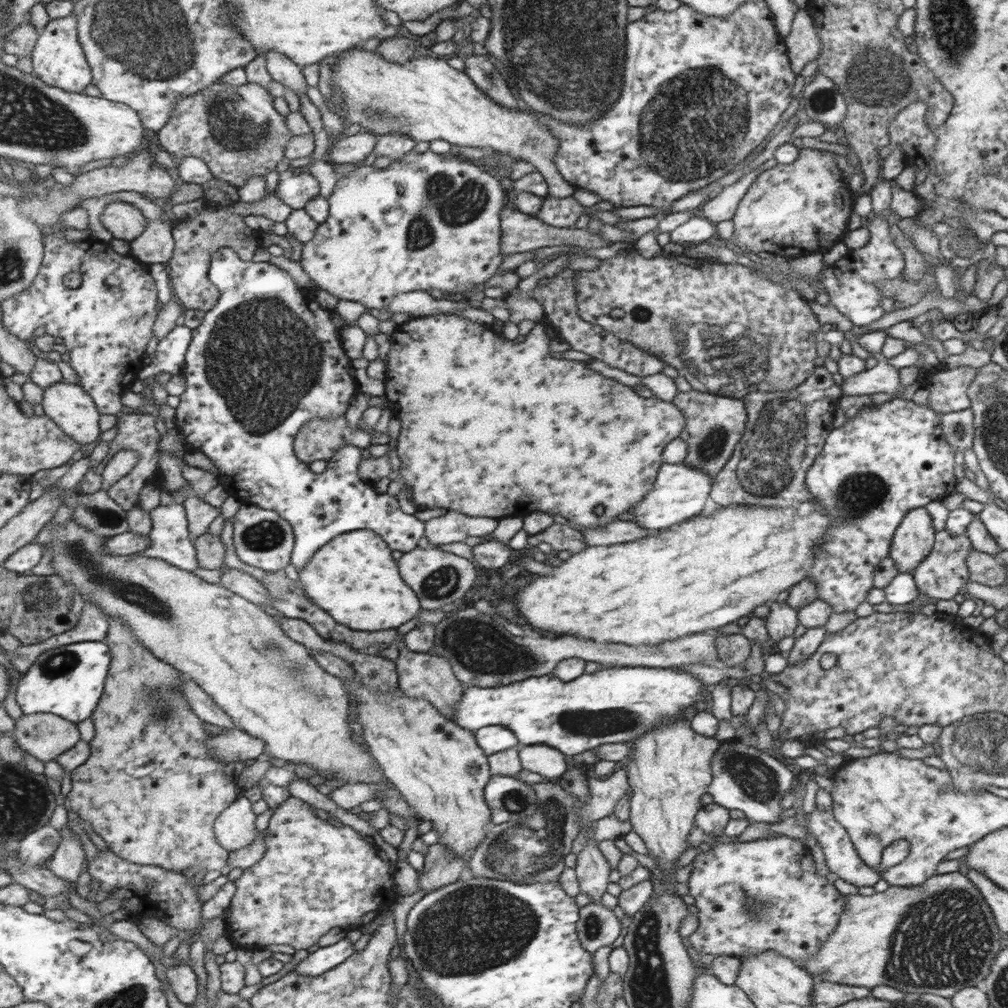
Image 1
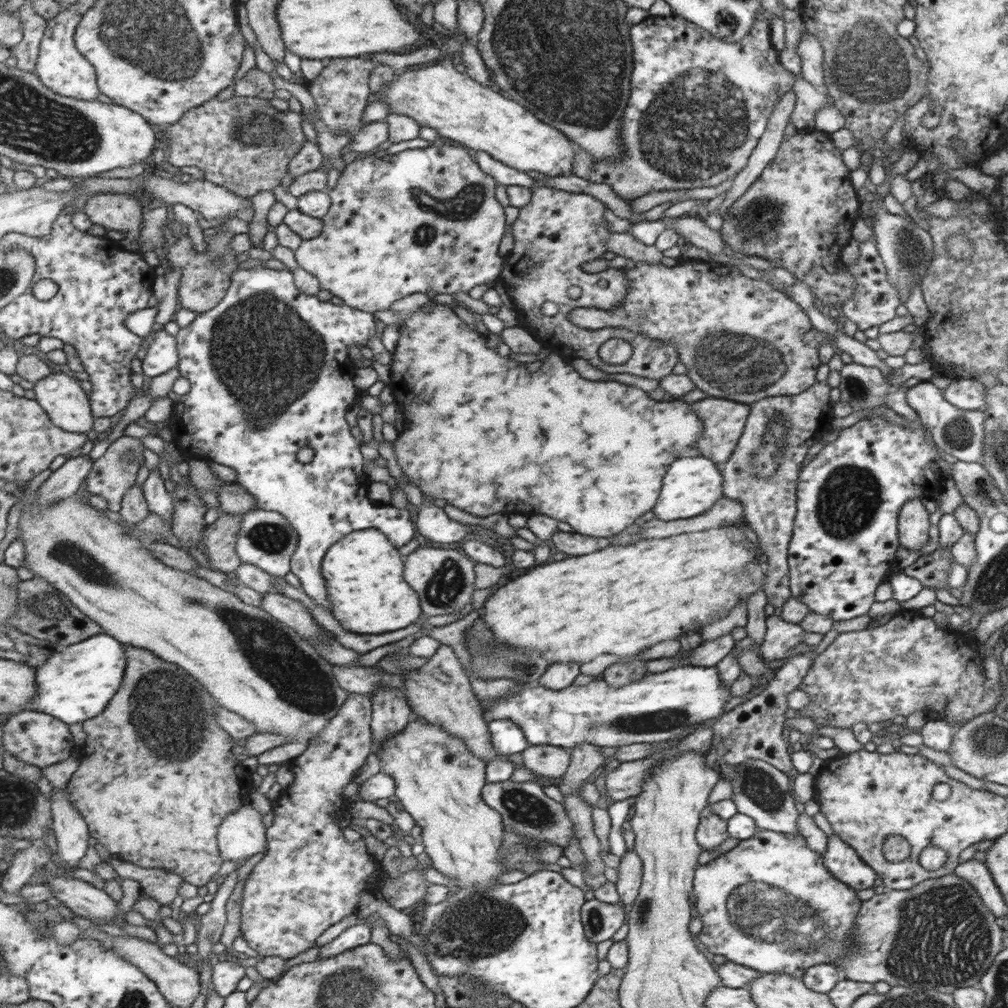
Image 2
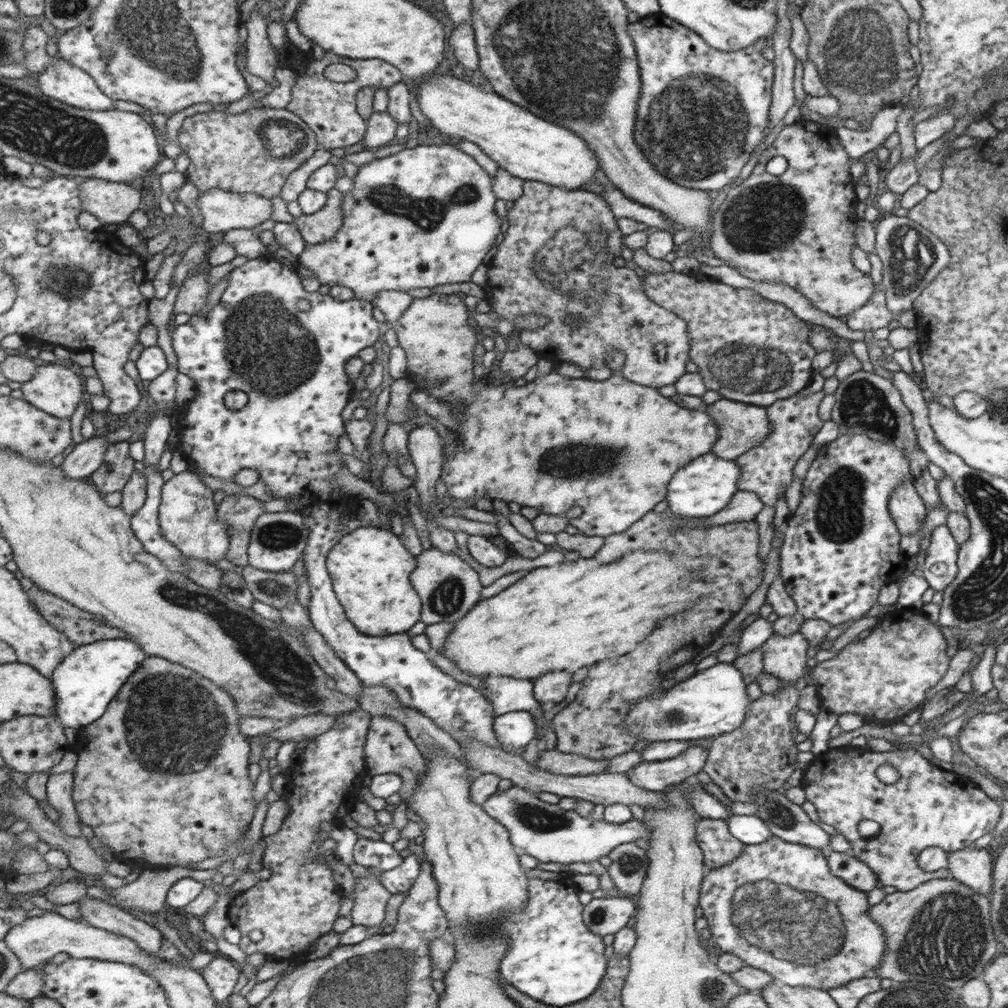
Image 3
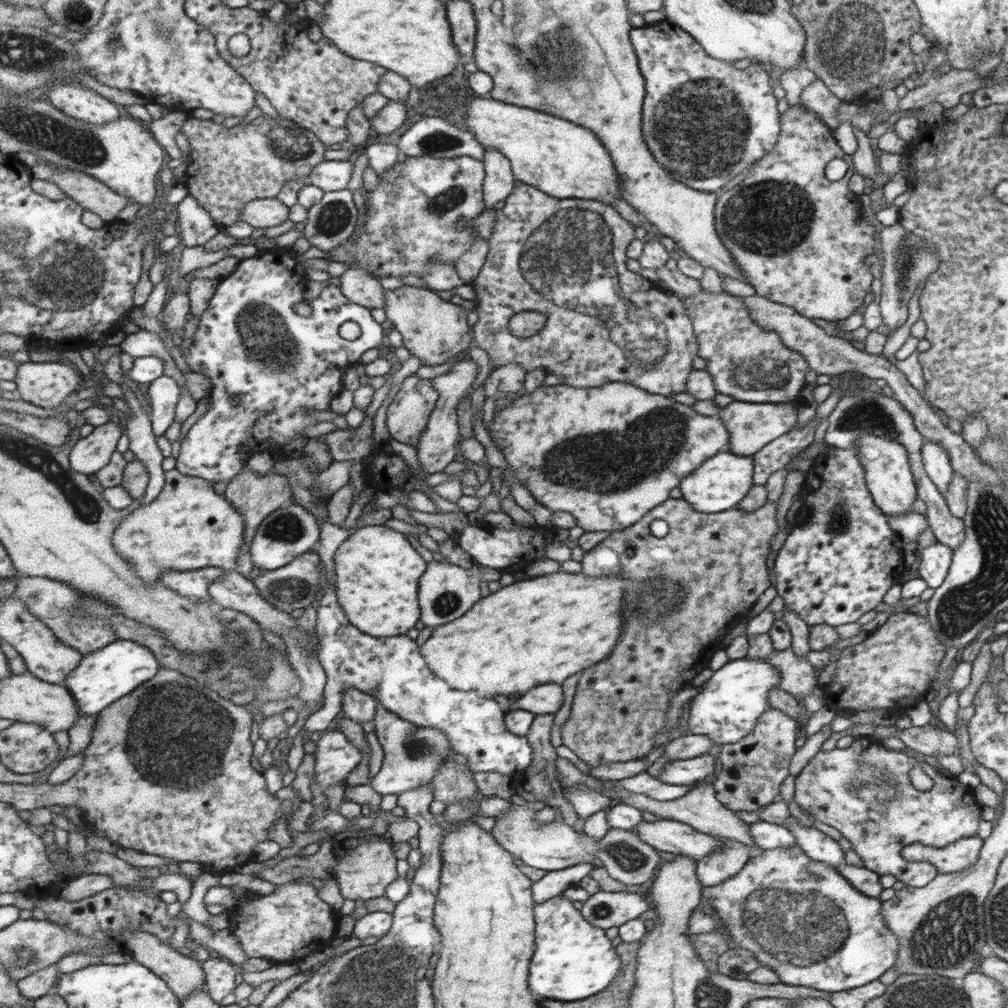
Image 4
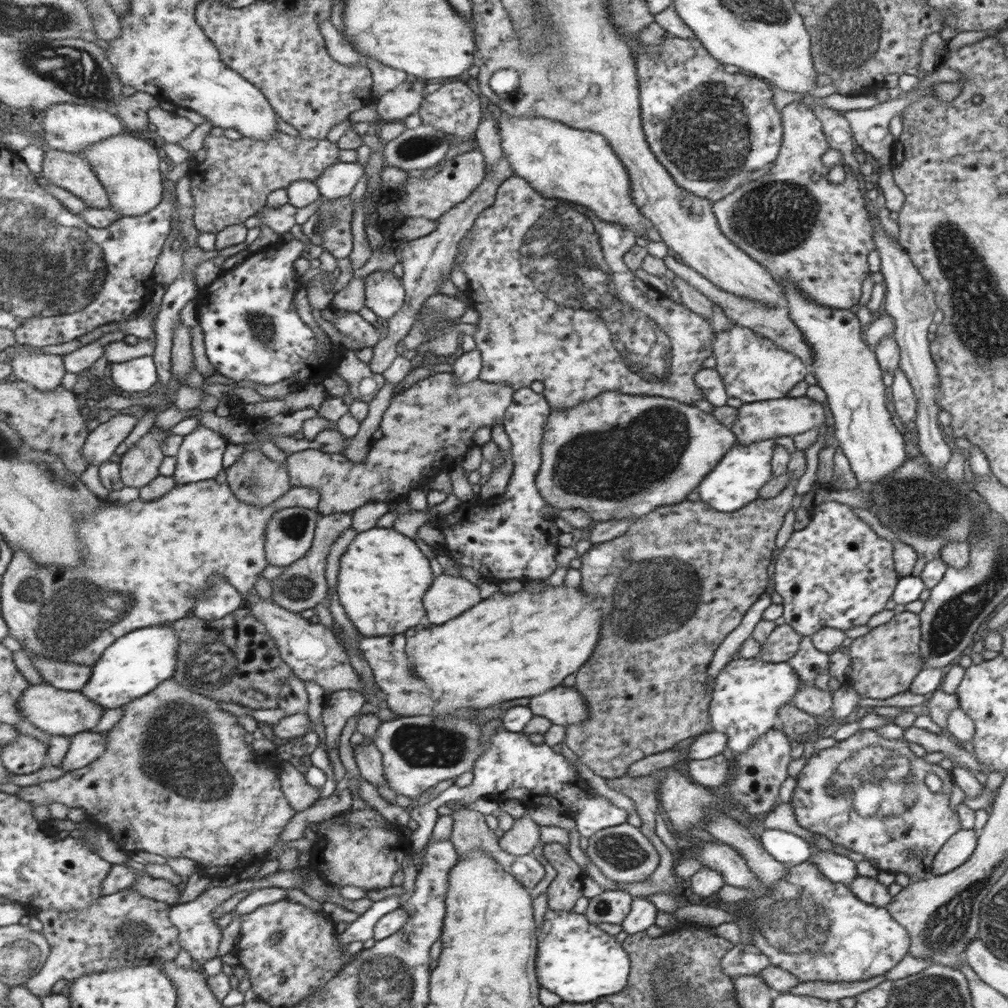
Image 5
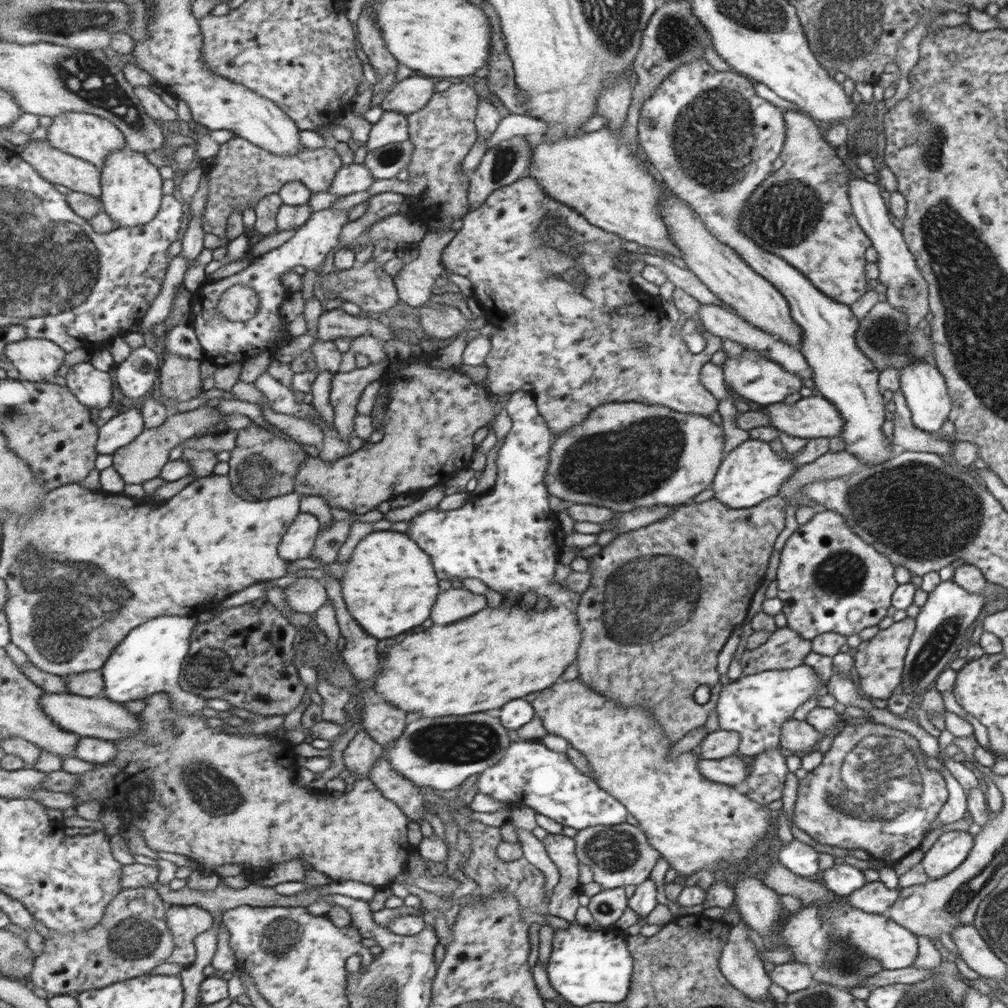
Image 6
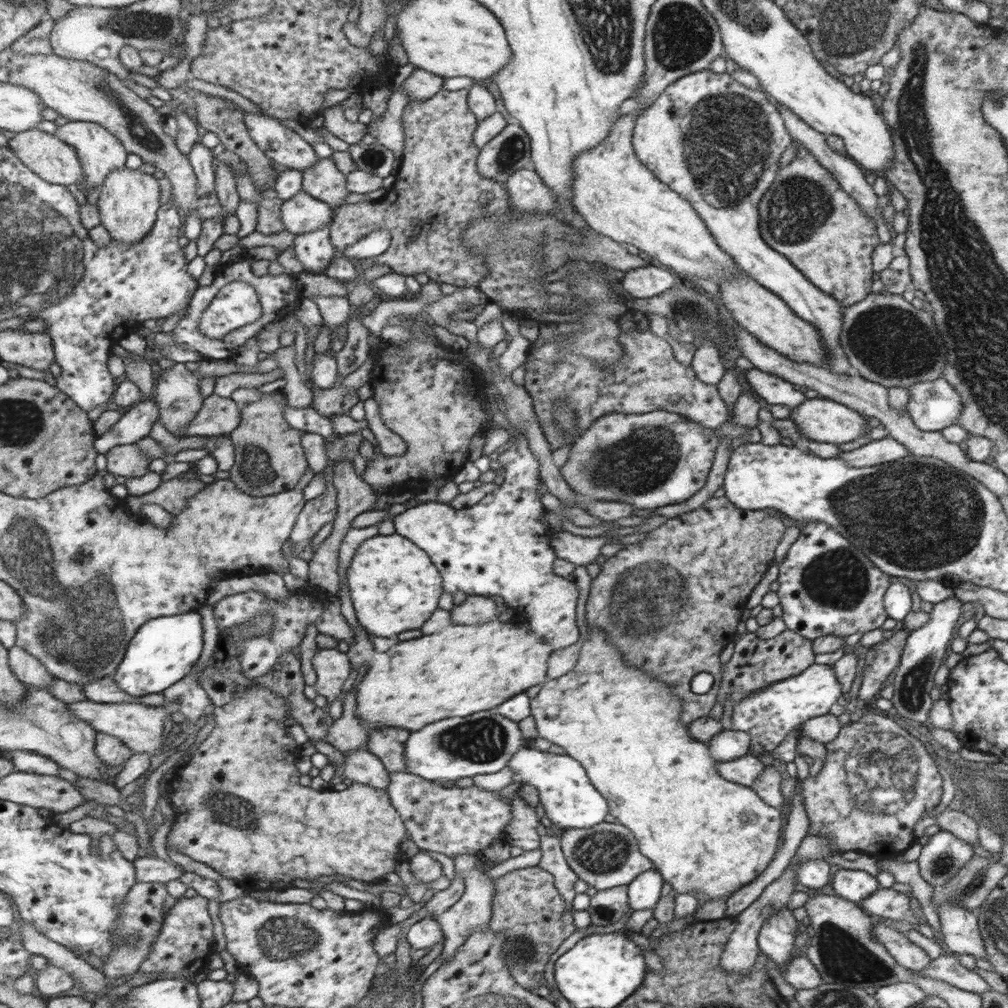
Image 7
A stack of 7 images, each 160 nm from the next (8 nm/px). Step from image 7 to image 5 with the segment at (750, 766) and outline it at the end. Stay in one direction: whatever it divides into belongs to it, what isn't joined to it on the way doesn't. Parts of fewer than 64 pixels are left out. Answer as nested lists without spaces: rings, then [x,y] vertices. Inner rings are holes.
[[[716,754],[711,758],[703,760],[692,760],[687,764],[685,772],[689,774],[691,780],[695,780],[701,786],[721,786],[723,782],[729,780],[731,766],[723,755]]]

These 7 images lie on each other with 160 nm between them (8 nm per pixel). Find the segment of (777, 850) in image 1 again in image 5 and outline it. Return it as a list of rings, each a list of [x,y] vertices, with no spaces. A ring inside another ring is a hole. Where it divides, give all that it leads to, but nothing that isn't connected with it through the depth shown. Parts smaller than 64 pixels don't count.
[[[809,860],[787,868],[787,873],[777,884],[764,884],[756,879],[756,885],[763,886],[764,893],[757,899],[723,903],[718,900],[717,893],[707,897],[697,896],[691,892],[689,879],[681,881],[681,895],[685,904],[700,905],[707,903],[719,907],[725,912],[737,912],[739,916],[734,922],[740,930],[739,943],[754,944],[771,958],[771,964],[780,966],[795,975],[800,982],[855,982],[873,979],[891,970],[907,953],[911,941],[908,932],[885,907],[865,904],[840,882],[833,882],[821,874]]]

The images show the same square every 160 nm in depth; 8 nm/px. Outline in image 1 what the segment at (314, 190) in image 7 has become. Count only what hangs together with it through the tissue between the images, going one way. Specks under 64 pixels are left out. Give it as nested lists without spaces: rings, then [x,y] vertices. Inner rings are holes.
[[[219,80],[212,87],[182,100],[173,112],[172,120],[158,132],[158,139],[164,151],[177,161],[191,156],[201,158],[211,168],[215,178],[241,189],[253,177],[266,177],[286,158],[286,146],[283,144],[277,148],[259,146],[264,134],[269,132],[269,128],[273,128],[273,116],[277,116],[277,104],[273,104],[273,99],[269,91],[259,84],[246,83],[231,87]]]

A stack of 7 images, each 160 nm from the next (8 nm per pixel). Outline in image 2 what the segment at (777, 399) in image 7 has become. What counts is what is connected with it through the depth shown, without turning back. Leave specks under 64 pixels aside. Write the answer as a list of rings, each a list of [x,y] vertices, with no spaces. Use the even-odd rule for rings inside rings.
[[[685,260],[675,266],[669,267],[661,264],[660,262],[635,262],[636,265],[633,269],[622,269],[624,272],[628,288],[628,292],[624,296],[624,300],[614,306],[614,308],[592,308],[592,307],[579,307],[569,314],[569,321],[578,326],[579,328],[598,330],[605,327],[623,327],[624,329],[632,330],[638,335],[645,335],[652,339],[659,339],[663,342],[673,344],[680,353],[682,364],[686,367],[686,373],[693,384],[695,389],[705,392],[707,397],[720,398],[725,400],[737,401],[741,404],[751,404],[759,399],[764,399],[766,396],[791,396],[791,394],[801,394],[813,385],[813,376],[815,376],[815,368],[819,364],[817,360],[817,350],[811,345],[806,345],[801,341],[803,334],[812,329],[812,324],[809,324],[809,317],[805,314],[804,310],[793,302],[783,292],[774,289],[771,284],[759,279],[743,278],[737,270],[737,265],[729,265],[716,261],[700,261],[700,260]]]

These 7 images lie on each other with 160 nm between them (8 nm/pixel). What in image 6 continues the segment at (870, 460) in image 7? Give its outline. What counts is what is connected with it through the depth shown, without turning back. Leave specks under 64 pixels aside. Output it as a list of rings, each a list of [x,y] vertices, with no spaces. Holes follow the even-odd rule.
[[[845,450],[839,452],[827,451],[824,455],[814,460],[808,460],[797,467],[796,471],[780,487],[780,496],[793,499],[795,493],[804,484],[841,476],[848,476],[850,473],[863,467],[862,462],[850,452]]]

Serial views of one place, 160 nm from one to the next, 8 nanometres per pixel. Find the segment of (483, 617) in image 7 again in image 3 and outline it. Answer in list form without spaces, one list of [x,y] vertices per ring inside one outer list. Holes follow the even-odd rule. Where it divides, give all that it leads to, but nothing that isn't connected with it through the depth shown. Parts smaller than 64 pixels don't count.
[[[430,548],[422,550],[415,558],[417,566],[409,574],[409,582],[413,590],[421,598],[421,622],[433,625],[440,622],[453,622],[459,620],[475,602],[479,600],[481,590],[480,580],[477,580],[477,571],[462,559],[440,549]]]

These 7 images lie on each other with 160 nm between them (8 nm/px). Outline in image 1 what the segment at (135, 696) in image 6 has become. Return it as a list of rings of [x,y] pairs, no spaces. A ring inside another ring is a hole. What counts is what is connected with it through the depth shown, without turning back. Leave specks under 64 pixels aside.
[[[106,641],[76,642],[42,653],[32,668],[21,674],[16,700],[23,714],[51,713],[73,723],[92,718],[104,695],[112,669],[112,652]]]

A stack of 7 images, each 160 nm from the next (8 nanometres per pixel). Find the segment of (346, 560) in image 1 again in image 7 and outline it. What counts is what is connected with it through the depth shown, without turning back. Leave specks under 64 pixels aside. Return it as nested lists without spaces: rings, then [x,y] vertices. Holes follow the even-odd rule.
[[[399,533],[377,534],[362,542],[347,580],[363,631],[381,638],[393,638],[405,630],[419,628],[437,608],[441,596],[439,572],[423,550]]]

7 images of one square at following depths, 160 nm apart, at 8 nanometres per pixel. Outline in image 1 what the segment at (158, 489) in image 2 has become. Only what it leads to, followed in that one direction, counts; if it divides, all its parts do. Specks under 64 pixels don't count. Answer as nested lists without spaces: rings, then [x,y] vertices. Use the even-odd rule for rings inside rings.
[[[175,502],[161,504],[150,513],[154,524],[150,535],[152,543],[145,552],[133,555],[166,560],[189,572],[199,570],[198,552],[195,541],[189,537],[187,514],[183,505]]]

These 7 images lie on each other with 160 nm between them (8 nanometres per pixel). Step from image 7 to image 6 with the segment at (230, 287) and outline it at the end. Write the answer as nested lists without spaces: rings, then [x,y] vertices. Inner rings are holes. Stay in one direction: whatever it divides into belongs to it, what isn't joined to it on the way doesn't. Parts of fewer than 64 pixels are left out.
[[[235,285],[224,292],[219,309],[226,318],[247,322],[258,313],[261,304],[259,293],[247,285]]]

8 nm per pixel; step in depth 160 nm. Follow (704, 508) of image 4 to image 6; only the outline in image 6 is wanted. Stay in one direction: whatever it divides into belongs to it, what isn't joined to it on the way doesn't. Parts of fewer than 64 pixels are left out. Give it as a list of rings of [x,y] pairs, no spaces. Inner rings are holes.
[[[747,439],[738,444],[733,450],[723,456],[719,470],[711,482],[713,497],[721,501],[721,504],[728,505],[729,508],[751,508],[756,504],[763,503],[765,499],[780,494],[780,487],[797,469],[788,454],[787,458],[781,458],[766,442],[762,440]]]

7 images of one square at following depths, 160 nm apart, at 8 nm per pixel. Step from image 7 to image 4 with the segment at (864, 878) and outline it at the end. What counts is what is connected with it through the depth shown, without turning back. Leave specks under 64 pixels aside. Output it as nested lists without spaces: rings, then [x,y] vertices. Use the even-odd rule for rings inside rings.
[[[788,816],[781,826],[793,833],[795,845],[813,860],[823,862],[833,870],[837,870],[837,867],[843,864],[843,851],[829,836],[813,827],[801,827],[791,816]]]

